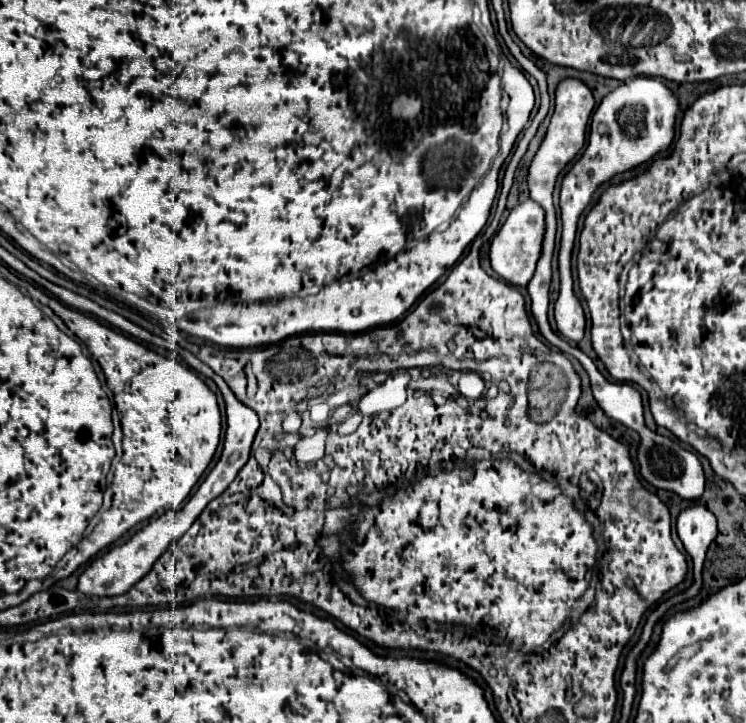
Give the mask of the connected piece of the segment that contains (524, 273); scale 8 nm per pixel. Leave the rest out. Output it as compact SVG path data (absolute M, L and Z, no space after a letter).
M526 200L514 206L490 244L490 264L494 272L506 282L524 288L530 282L536 262L540 258L542 238L544 238L544 210L534 200Z

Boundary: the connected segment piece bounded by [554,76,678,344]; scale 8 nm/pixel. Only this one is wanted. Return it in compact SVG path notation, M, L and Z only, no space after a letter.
M638 76L630 84L622 84L614 92L606 94L600 106L596 108L590 124L590 138L584 154L576 160L570 172L564 176L560 190L560 210L562 210L562 238L558 250L558 270L560 270L560 292L554 304L554 318L558 334L570 342L580 342L584 338L586 318L580 306L580 300L574 296L574 282L570 272L570 256L576 238L576 222L584 208L590 204L594 190L610 180L618 172L636 168L660 150L666 150L674 138L674 118L676 118L678 100L658 78Z

